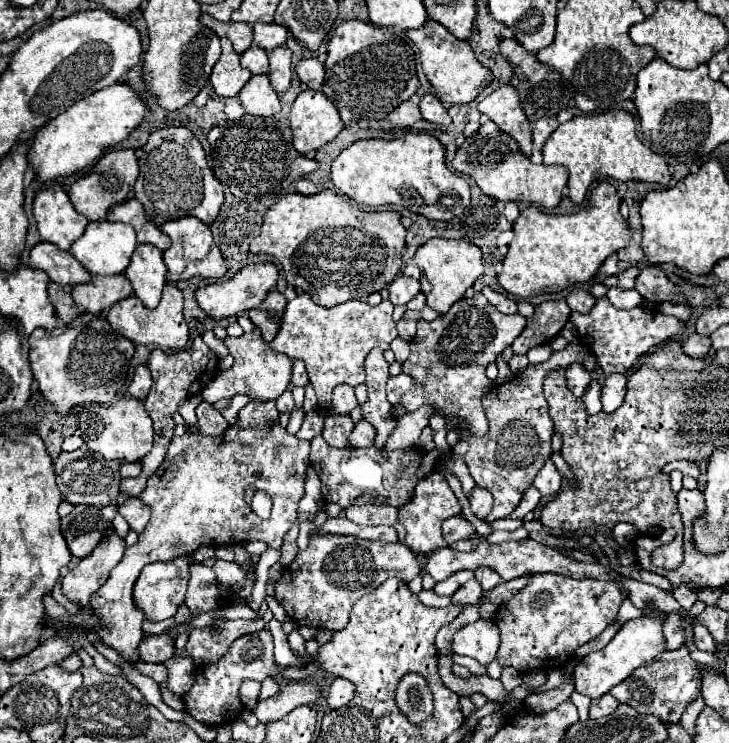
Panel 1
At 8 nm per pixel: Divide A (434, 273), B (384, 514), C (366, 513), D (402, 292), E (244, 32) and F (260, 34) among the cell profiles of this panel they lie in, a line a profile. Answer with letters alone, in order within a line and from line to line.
A
B C
D
E
F

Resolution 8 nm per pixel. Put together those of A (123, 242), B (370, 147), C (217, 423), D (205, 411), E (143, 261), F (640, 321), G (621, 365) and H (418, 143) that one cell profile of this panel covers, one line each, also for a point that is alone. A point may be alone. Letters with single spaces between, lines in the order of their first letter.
A
B H
C D
E
F G

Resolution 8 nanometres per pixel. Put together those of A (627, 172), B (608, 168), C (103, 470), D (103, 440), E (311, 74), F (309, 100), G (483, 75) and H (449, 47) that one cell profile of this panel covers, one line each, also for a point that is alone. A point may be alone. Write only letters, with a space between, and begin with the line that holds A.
A B
C
D
E
F
G H

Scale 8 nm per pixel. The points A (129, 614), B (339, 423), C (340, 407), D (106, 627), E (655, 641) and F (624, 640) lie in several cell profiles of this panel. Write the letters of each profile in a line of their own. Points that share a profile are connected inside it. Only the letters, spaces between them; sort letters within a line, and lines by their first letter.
A D
B
C
E F

